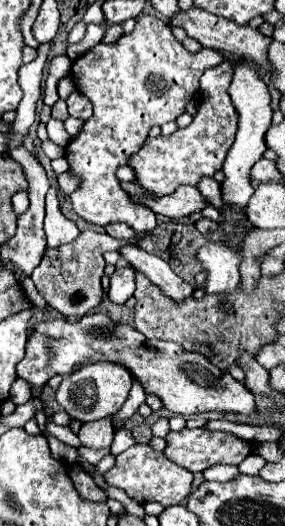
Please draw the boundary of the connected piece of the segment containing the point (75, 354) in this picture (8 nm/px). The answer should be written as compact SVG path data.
M86 314L74 322L70 320L46 320L34 324L28 334L24 358L16 364L18 378L30 386L42 388L56 374L70 374L74 366L92 362L114 362L124 364L132 372L134 380L140 382L146 394L154 394L162 400L162 406L172 414L194 416L198 412L254 412L254 396L248 388L234 380L228 372L212 366L208 358L186 352L180 344L164 340L148 340L130 324L114 322L106 314Z

